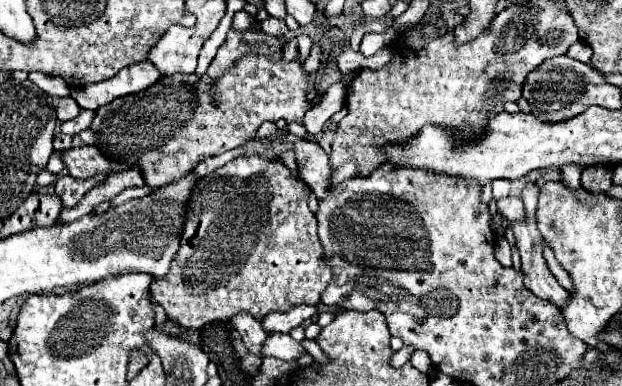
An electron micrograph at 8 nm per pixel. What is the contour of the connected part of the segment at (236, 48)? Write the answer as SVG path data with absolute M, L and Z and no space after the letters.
M231 28L227 32L225 42L217 50L217 56L207 68L207 76L211 80L221 78L225 70L233 68L245 56L263 54L263 56L271 56L271 60L275 62L281 58L281 50L283 50L283 44L275 36L269 36L265 32L237 32Z

